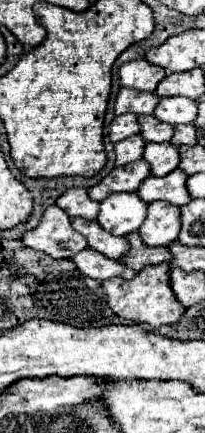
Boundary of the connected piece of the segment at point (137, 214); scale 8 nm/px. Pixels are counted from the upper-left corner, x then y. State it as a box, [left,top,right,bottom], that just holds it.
[96,194,146,236]

